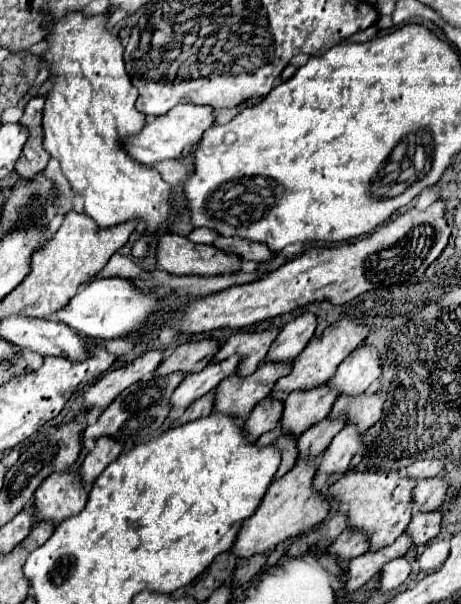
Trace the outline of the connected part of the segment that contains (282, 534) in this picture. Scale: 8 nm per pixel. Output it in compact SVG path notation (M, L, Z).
M311 458L307 462L297 462L293 466L293 470L289 470L283 478L273 480L259 510L253 514L251 520L247 520L243 524L235 546L231 548L231 552L237 558L249 558L251 554L269 552L279 542L283 542L291 536L299 536L325 520L331 506L329 506L327 498L313 488L313 478L315 478L317 466L319 466L319 458Z

